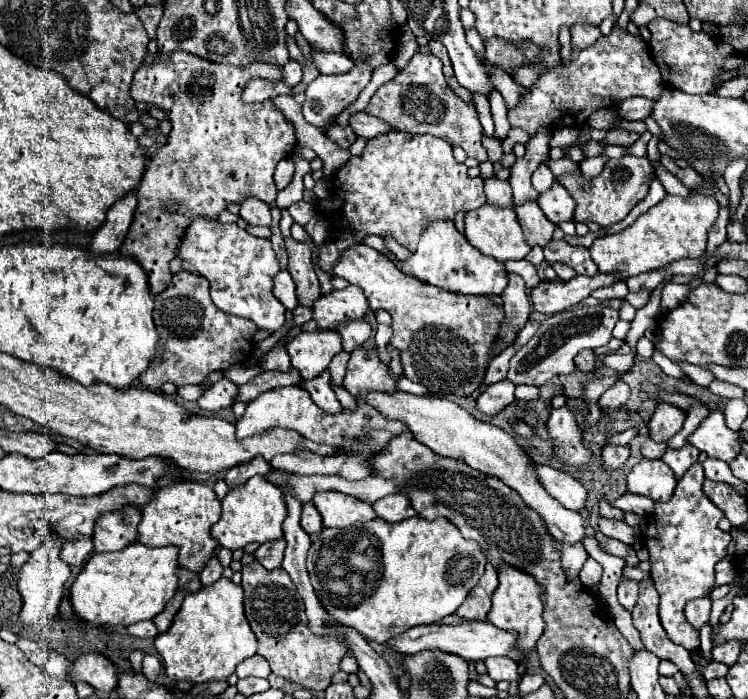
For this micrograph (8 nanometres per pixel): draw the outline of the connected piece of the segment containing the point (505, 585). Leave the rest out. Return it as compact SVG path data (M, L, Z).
M502 562L498 566L498 580L500 580L500 586L496 588L496 592L492 596L492 610L488 612L486 622L494 624L498 628L504 628L504 630L516 630L518 632L518 648L532 650L546 626L546 622L542 618L544 586L532 574L518 570L516 566L510 566L506 562Z

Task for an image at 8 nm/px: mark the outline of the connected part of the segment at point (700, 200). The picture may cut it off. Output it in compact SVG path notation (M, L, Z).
M690 192L690 196L686 198L666 194L662 202L652 206L626 230L612 236L596 238L590 246L590 254L600 272L620 272L624 278L658 270L680 258L698 258L706 250L708 230L714 226L718 212L720 204L714 196L706 196L700 192Z

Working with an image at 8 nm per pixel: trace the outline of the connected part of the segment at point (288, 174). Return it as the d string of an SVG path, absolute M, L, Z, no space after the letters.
M284 158L278 162L276 166L276 172L274 172L274 180L276 180L276 186L278 188L286 188L292 180L292 174L294 174L294 160L292 158Z

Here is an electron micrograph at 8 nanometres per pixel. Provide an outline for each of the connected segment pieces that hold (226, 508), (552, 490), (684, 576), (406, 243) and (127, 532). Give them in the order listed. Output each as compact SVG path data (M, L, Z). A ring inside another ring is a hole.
M254 476L240 486L230 486L222 500L222 516L212 526L212 536L228 550L244 548L250 542L270 542L282 538L282 520L286 518L286 504L278 486L270 484L264 476Z
M532 462L536 474L538 474L538 482L544 486L544 490L558 500L564 508L568 510L580 510L584 508L586 502L586 488L570 474L556 470L548 464L536 464Z
M696 462L694 466L690 466L686 470L686 474L682 478L678 478L678 484L676 484L672 498L668 502L656 502L654 504L654 510L652 510L654 520L650 520L650 526L652 526L656 536L644 538L644 544L650 552L650 578L654 580L654 586L660 594L660 622L662 622L668 638L672 642L684 646L686 650L698 648L700 640L698 640L698 632L688 624L688 620L684 616L684 606L692 598L708 596L708 592L714 588L714 582L716 582L714 566L726 556L726 548L728 548L728 542L732 538L730 532L724 532L718 528L718 522L724 518L724 512L718 510L718 506L704 494L702 482L704 482L704 470Z
M390 130L386 134L380 134L376 138L370 138L366 142L366 148L362 156L352 156L334 176L332 180L336 196L344 200L342 208L342 224L348 226L354 234L342 234L340 232L340 218L332 220L330 236L320 246L320 268L332 276L332 264L340 258L340 254L350 248L352 244L358 244L362 236L366 234L378 234L378 236L392 236L398 240L404 248L414 252L414 246L418 244L418 238L422 230L426 228L426 222L432 222L434 218L454 218L460 210L474 210L486 204L484 198L484 180L480 176L470 178L466 164L460 164L452 156L452 146L436 136L426 134L410 134L410 132L396 132Z
M124 504L118 510L100 514L94 526L94 550L96 552L110 552L122 550L138 536L138 522L140 522L140 508L132 504Z

